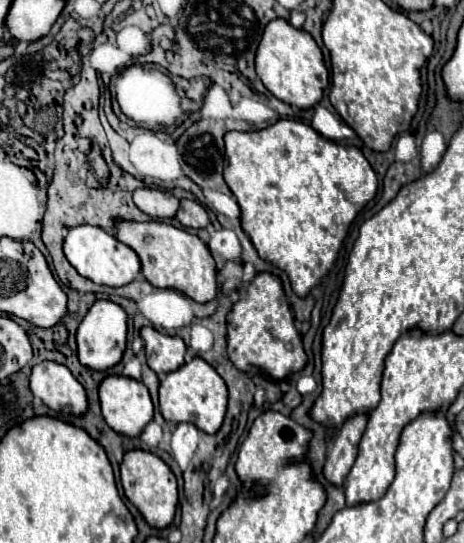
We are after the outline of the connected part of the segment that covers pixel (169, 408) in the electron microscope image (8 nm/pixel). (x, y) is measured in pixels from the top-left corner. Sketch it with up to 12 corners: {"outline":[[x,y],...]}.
{"outline":[[201,357],[159,385],[165,421],[213,435],[227,385]]}

